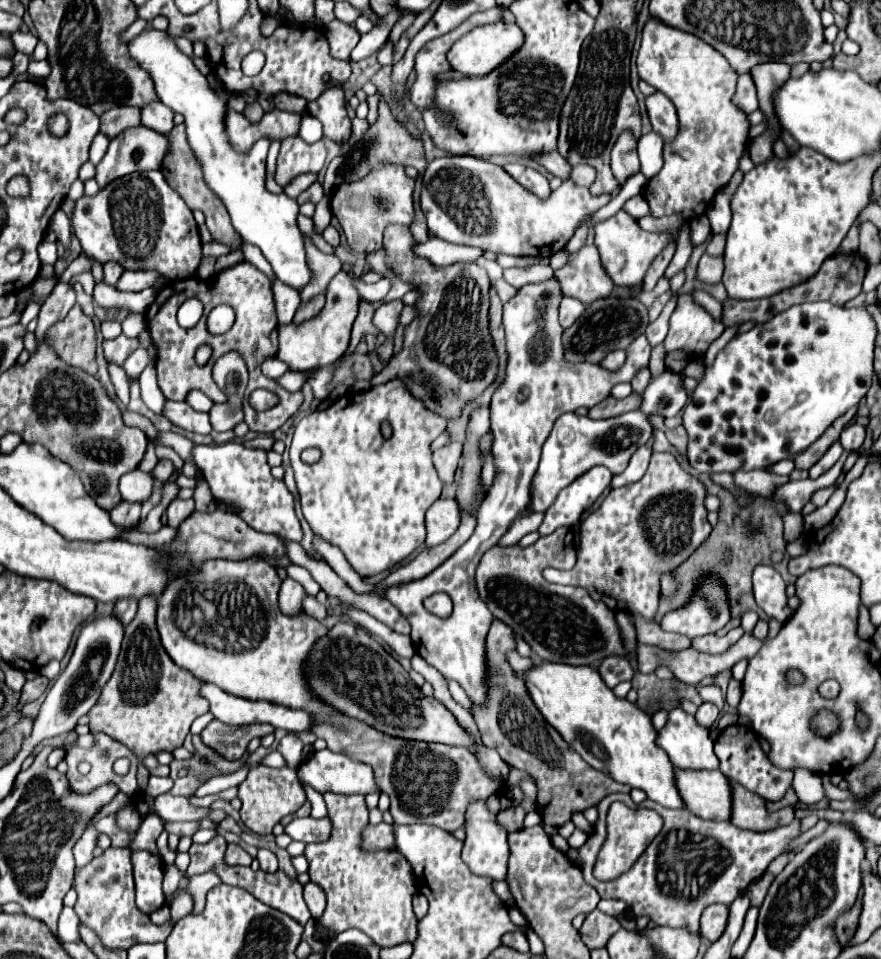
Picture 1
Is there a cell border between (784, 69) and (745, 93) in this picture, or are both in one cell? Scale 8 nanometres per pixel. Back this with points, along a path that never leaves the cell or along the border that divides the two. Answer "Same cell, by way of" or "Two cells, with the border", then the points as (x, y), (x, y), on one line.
Two cells, with the border (749, 73), (749, 75), (752, 76), (754, 86), (756, 87), (759, 109)

